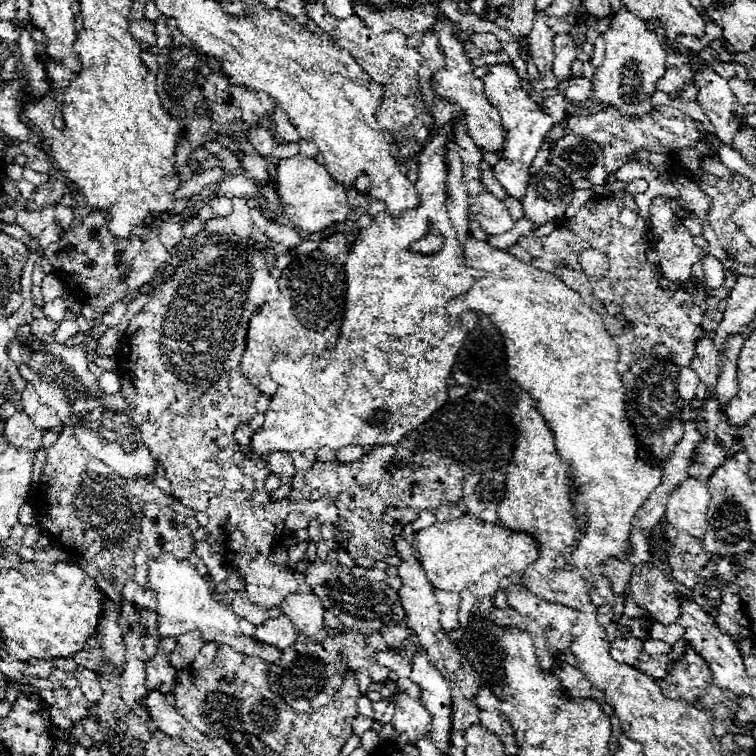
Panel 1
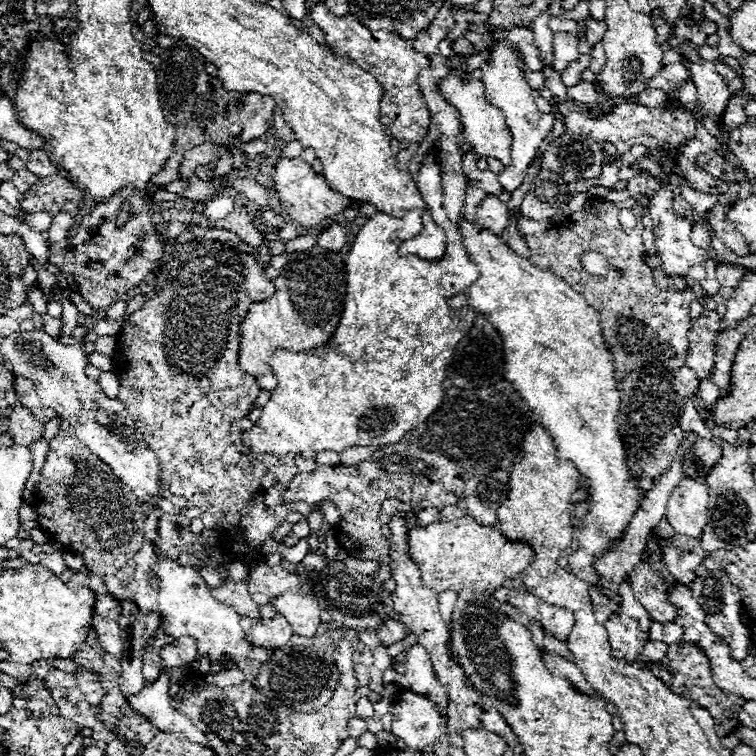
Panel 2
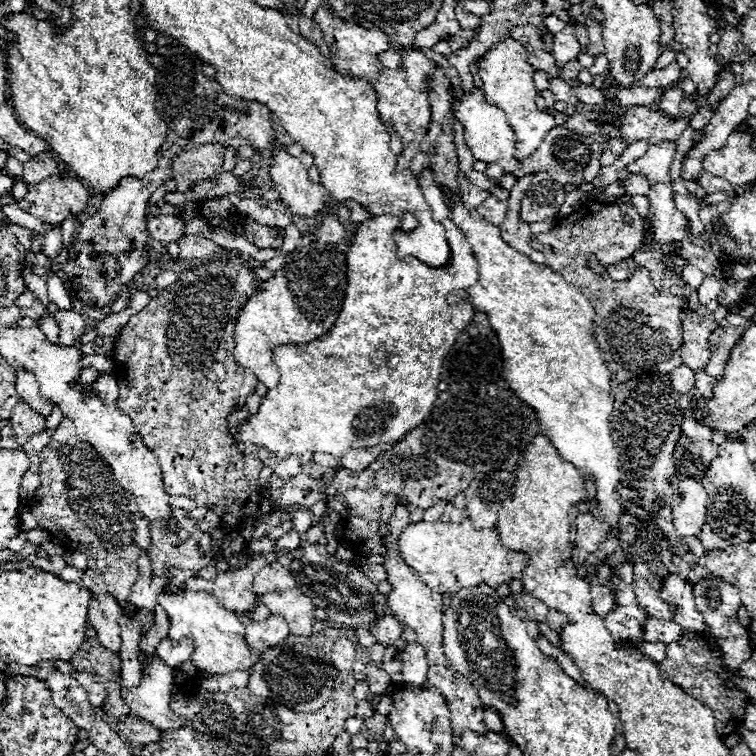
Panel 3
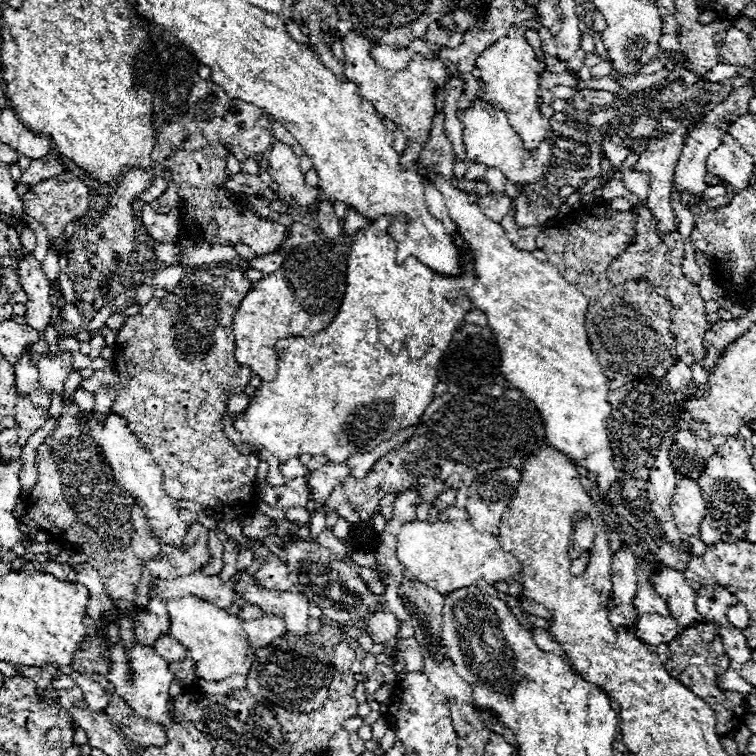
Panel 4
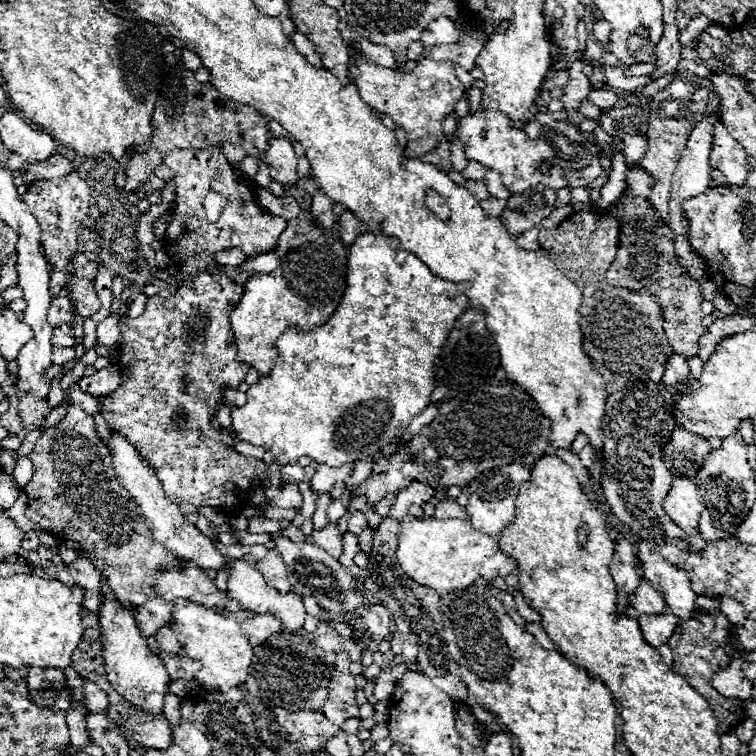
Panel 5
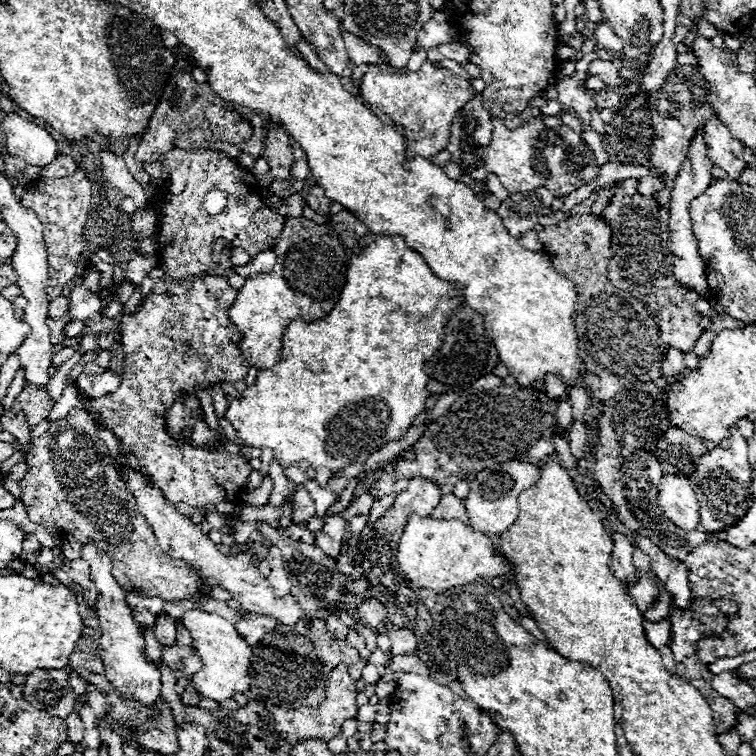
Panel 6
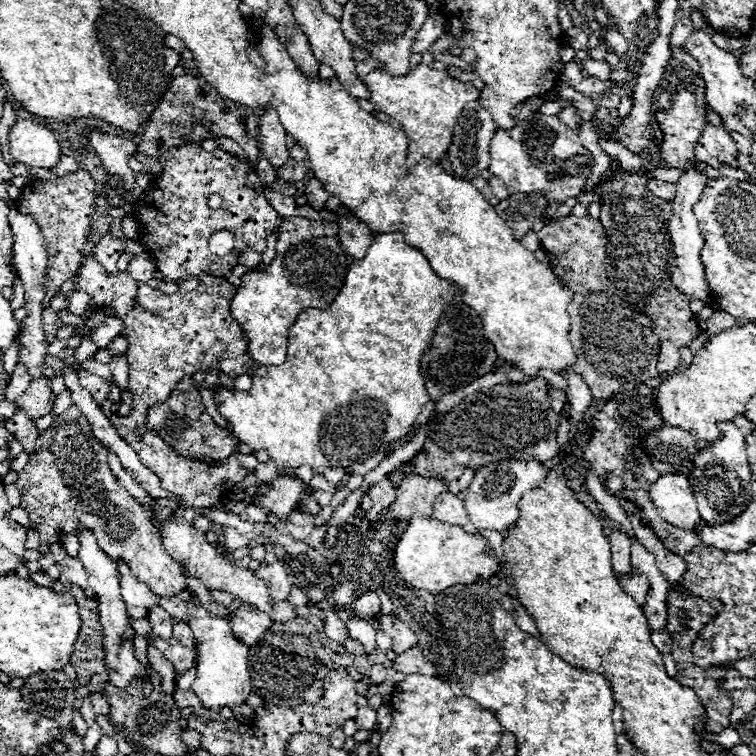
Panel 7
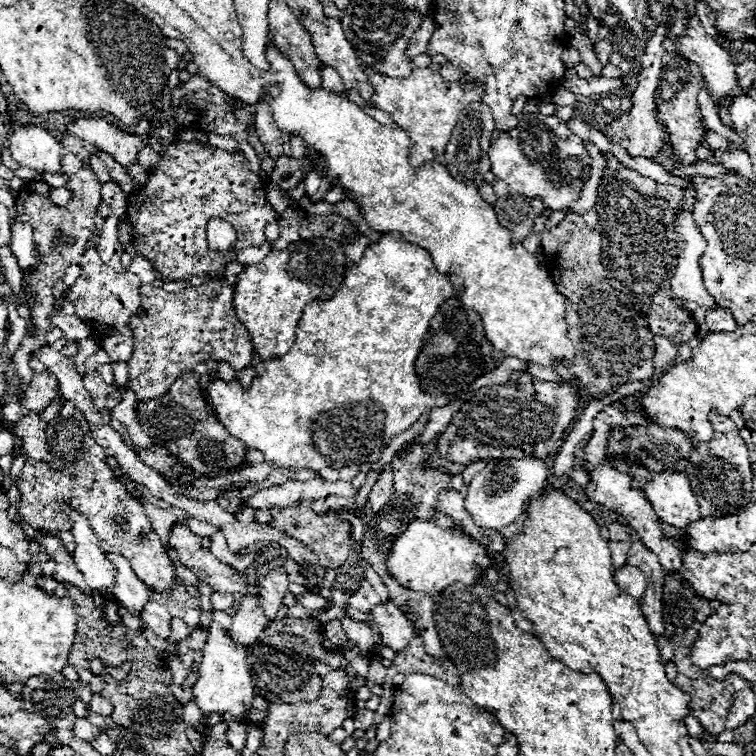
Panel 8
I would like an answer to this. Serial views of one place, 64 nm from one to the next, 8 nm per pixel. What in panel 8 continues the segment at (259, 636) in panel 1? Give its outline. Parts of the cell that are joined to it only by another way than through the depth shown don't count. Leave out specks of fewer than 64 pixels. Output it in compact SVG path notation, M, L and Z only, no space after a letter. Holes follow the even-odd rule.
M244 596L240 600L238 612L232 616L232 624L228 628L228 634L236 644L246 646L246 644L256 642L258 634L266 626L268 626L268 620L266 620L262 608L258 606L256 598L254 596Z

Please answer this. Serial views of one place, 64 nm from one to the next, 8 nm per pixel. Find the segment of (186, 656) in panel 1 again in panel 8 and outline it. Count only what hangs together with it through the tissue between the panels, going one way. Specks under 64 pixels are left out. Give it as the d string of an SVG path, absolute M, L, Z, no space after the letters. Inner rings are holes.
M150 600L148 604L144 604L144 612L140 614L140 618L146 622L148 628L152 628L156 632L156 636L160 636L160 638L170 636L170 620L172 620L172 616L164 608L164 604Z

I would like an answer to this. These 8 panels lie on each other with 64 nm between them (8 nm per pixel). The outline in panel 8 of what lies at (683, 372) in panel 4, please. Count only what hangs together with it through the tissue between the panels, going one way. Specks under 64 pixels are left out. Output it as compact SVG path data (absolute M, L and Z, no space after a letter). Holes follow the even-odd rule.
M654 336L654 340L656 340L656 344L654 344L654 360L652 360L654 368L660 368L660 370L670 368L672 362L676 360L676 356L678 356L676 346L672 344L672 340L668 340L664 336Z

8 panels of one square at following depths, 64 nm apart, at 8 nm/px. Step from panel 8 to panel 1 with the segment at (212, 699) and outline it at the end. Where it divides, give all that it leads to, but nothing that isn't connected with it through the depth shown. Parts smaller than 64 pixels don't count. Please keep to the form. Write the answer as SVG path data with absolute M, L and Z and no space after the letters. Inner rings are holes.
M164 554L158 560L152 560L150 570L148 570L148 586L156 592L156 598L158 598L156 612L158 612L158 634L160 636L176 638L180 634L198 630L204 642L214 642L216 646L228 644L236 652L260 657L268 663L280 658L282 650L278 650L275 646L254 642L250 636L244 636L238 630L240 616L234 614L232 606L212 600L212 592L206 580L198 574L198 570L194 568L190 560L176 560L170 554Z

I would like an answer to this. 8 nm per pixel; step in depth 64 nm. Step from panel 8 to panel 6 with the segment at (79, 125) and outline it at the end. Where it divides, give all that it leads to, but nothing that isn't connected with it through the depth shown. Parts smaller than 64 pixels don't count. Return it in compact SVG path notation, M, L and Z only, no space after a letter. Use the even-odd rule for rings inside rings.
M102 148L102 152L100 152L100 162L102 162L104 178L106 178L114 188L118 188L118 190L124 192L126 196L130 196L130 198L138 204L138 208L146 208L146 204L148 204L146 194L144 194L142 186L140 186L140 184L132 178L132 174L128 172L124 158L118 156L114 150Z

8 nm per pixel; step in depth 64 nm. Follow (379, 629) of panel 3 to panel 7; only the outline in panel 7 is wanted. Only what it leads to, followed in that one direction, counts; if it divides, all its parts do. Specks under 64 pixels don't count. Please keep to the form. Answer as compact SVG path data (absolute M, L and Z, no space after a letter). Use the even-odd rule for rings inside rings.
M366 590L362 596L358 596L358 598L352 602L352 608L354 608L358 614L366 614L366 616L374 618L374 616L380 612L380 598L378 598L376 592Z

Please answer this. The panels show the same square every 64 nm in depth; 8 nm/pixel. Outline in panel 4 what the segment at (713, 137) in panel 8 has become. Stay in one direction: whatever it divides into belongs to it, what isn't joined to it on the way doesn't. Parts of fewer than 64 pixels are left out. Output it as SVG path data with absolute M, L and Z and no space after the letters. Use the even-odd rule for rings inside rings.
M724 134L722 144L708 156L706 168L710 174L720 176L734 188L742 190L754 174L754 160L730 134Z

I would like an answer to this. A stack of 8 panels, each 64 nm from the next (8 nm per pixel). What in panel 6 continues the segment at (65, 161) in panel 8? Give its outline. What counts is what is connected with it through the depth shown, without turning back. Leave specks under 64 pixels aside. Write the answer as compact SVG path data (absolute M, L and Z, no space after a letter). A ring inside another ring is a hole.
M58 154L56 160L48 166L42 168L42 176L44 178L62 178L62 176L70 176L78 170L76 162L70 158L70 156L64 156L64 154Z

